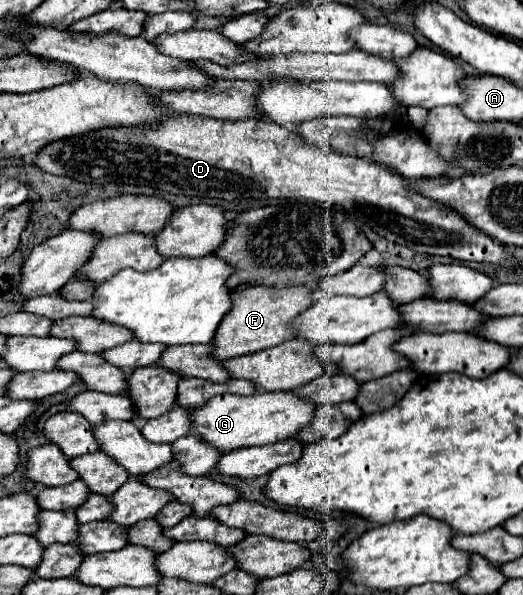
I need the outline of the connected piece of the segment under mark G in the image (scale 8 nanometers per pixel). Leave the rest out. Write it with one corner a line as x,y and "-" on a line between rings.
256,392
252,396
238,394
222,394
214,396
202,408
192,412
194,432
214,444
218,450
230,452
246,446
264,446
288,440
298,434
308,422
312,422
312,414
316,414
316,406
312,402
304,402
304,398
296,398
294,392

